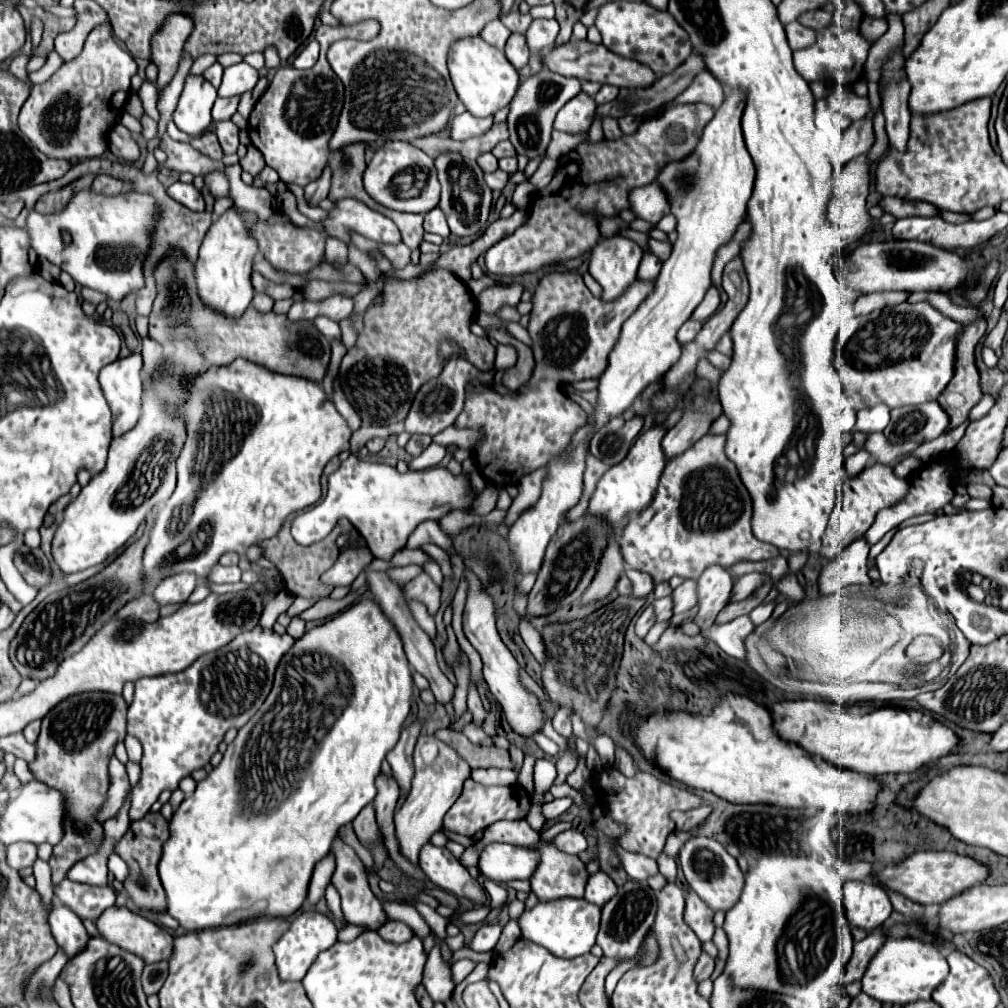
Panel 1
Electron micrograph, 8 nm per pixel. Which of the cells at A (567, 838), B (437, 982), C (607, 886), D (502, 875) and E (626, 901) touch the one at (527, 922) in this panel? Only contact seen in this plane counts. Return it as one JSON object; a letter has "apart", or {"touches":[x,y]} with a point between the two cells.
{"A":"apart","B":"apart","C":{"touches":[591,903]},"D":"apart","E":{"touches":[599,926]}}

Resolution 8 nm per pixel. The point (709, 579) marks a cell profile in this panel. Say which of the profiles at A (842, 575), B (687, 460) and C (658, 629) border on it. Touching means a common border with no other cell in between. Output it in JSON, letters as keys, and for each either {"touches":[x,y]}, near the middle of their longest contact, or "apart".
{"A":"apart","B":{"touches":[711,565]},"C":"apart"}

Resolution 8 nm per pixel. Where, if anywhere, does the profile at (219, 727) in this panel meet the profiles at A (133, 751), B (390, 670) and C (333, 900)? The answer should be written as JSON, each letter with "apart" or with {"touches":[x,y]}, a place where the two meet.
{"A":{"touches":[140,744]},"B":{"touches":[271,686]},"C":"apart"}

